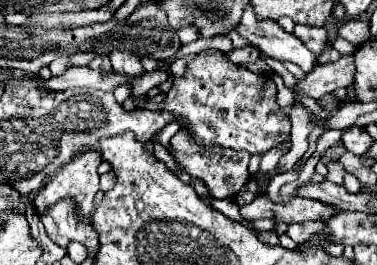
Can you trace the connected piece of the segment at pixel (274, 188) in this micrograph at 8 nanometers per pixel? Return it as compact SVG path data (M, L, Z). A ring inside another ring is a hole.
M292 170L288 173L278 173L276 176L274 176L271 181L269 182L269 185L267 187L268 196L273 200L274 202L288 202L288 199L283 199L280 194L280 188L285 183L290 183L295 181L298 178L299 173L295 170Z

